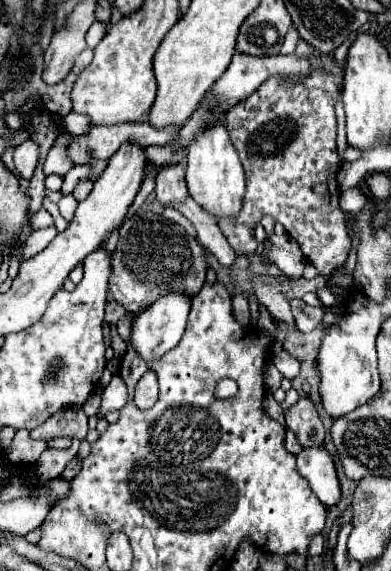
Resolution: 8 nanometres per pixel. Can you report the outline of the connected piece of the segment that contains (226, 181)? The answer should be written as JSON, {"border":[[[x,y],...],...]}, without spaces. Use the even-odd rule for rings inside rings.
{"border":[[[215,124],[207,128],[195,140],[197,142],[189,146],[187,170],[185,170],[189,196],[215,220],[237,218],[245,198],[245,174],[243,174],[243,166],[239,166],[239,156],[231,146],[225,124]]]}

